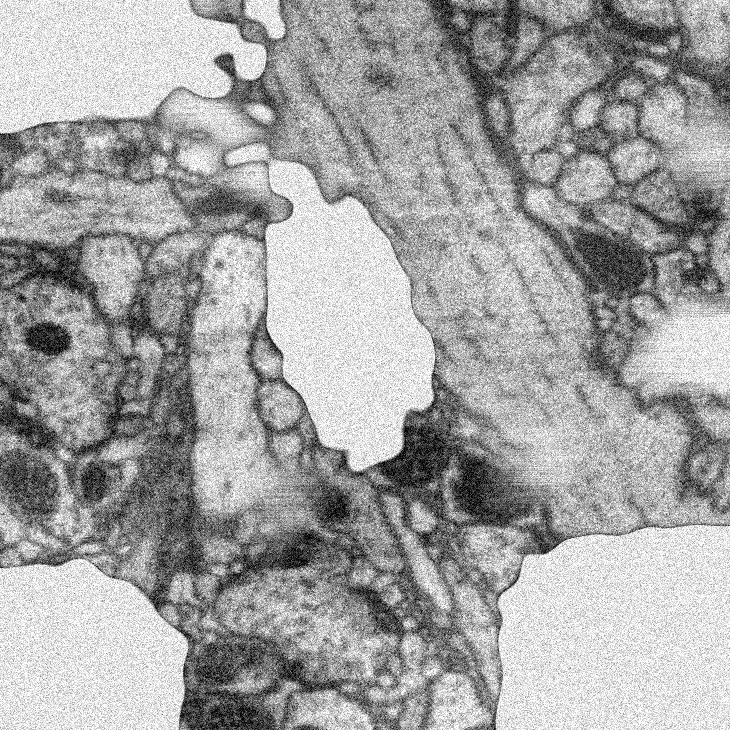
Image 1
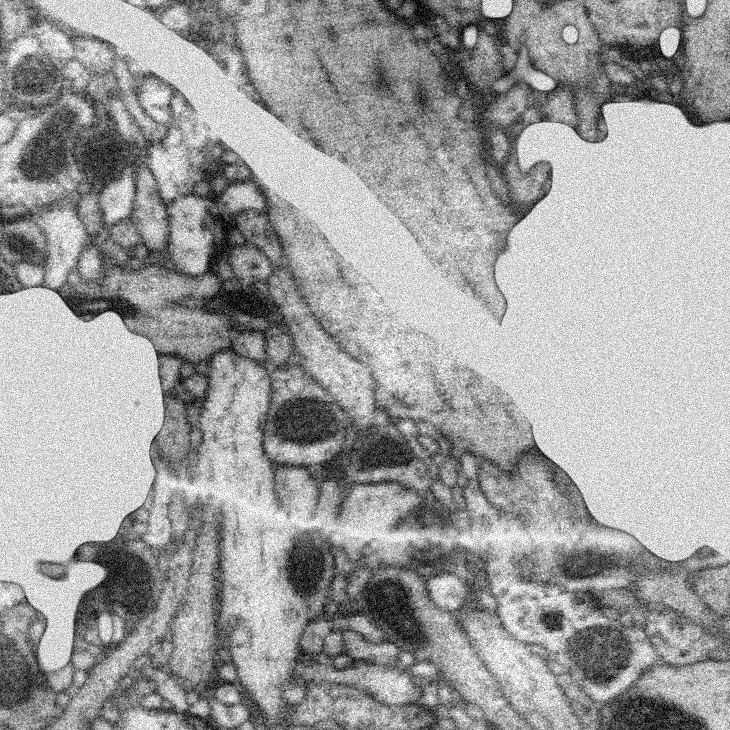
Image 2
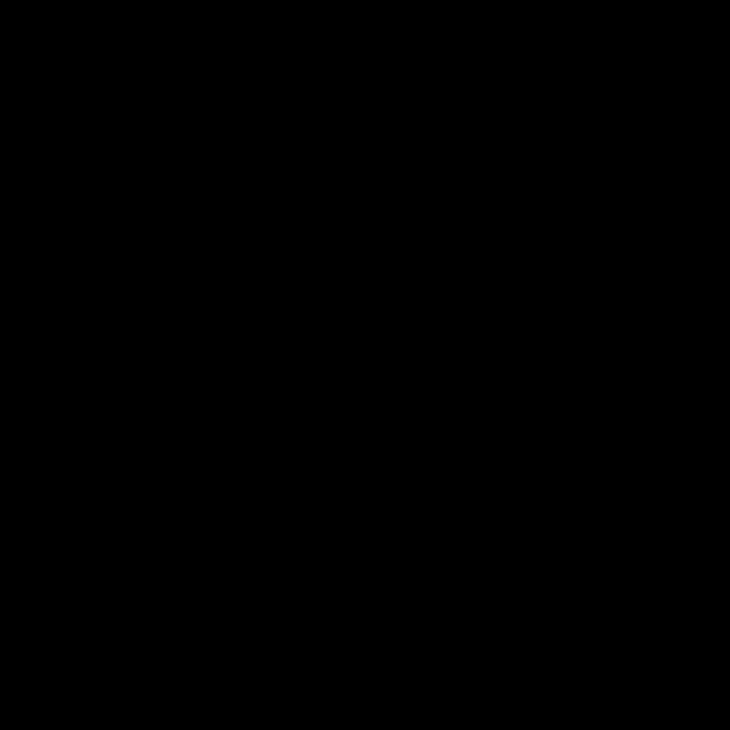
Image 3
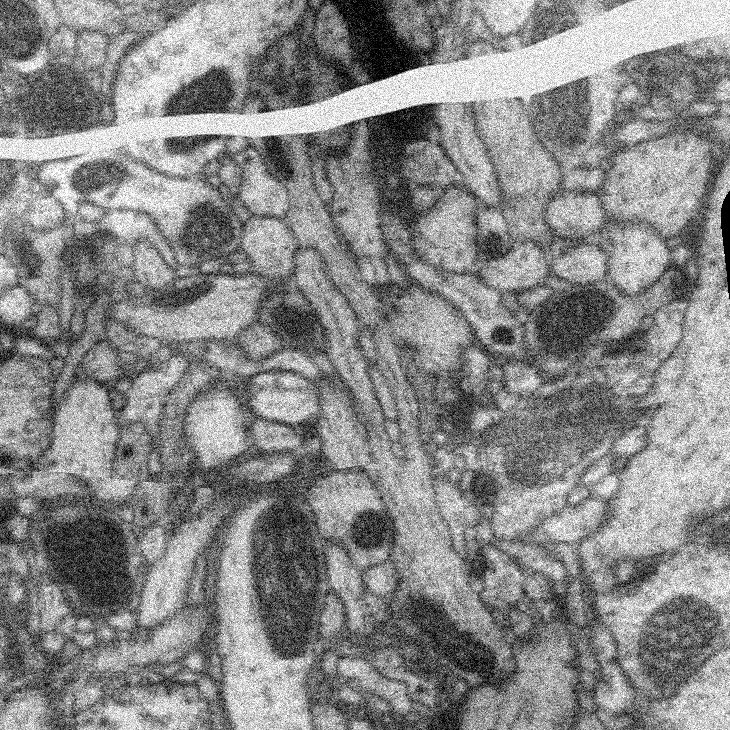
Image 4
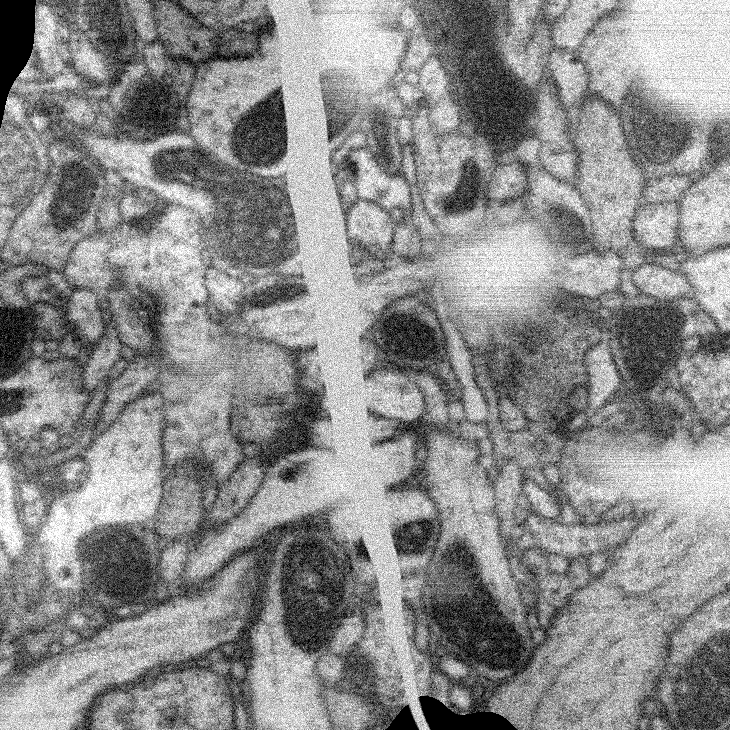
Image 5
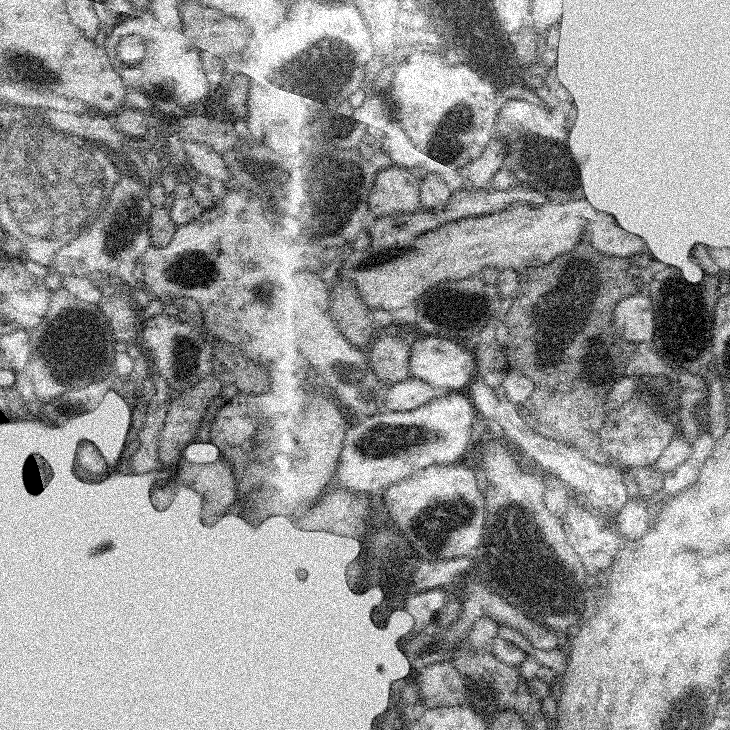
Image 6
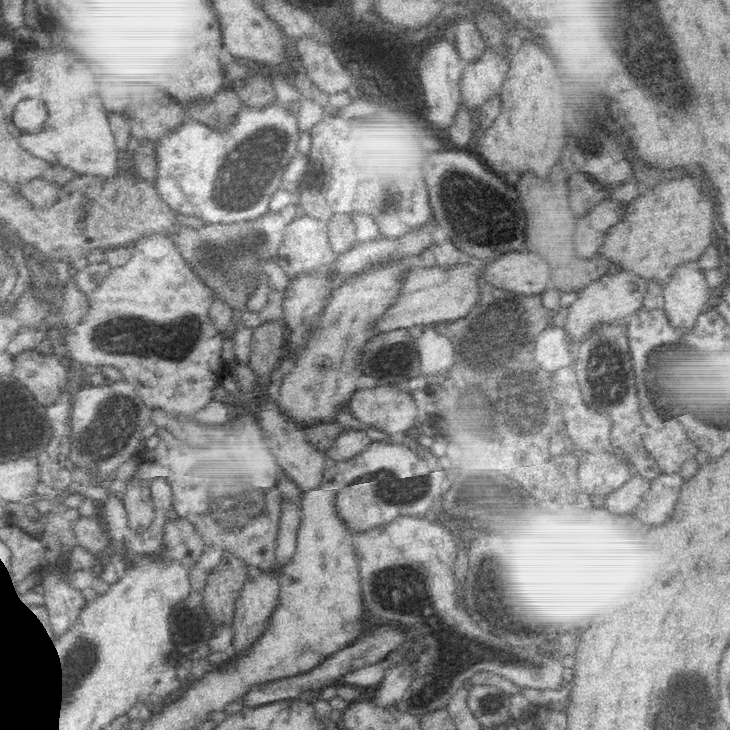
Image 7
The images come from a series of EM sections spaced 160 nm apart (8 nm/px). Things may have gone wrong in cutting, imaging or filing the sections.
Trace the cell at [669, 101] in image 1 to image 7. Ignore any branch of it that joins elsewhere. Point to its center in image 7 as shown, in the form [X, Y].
[687, 295]

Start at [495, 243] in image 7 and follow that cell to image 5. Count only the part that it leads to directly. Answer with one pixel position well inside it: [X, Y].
[561, 208]

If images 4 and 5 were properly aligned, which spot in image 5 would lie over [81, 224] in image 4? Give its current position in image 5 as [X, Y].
[155, 211]

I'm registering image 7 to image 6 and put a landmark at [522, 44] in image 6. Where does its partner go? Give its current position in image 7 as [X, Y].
[460, 98]

